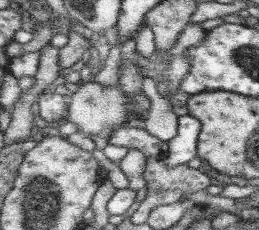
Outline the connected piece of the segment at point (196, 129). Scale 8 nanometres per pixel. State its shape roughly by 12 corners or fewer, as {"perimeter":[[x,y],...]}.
{"perimeter":[[179,116],[178,135],[169,142],[167,165],[179,167],[198,156],[202,124]]}

